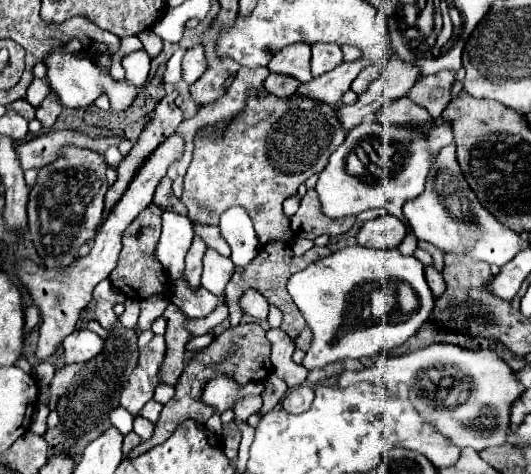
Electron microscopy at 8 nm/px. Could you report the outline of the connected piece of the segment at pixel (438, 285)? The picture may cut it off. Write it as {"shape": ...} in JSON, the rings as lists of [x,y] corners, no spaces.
{"shape":[[[426,266],[424,272],[426,272],[426,282],[428,282],[428,286],[432,288],[432,294],[438,298],[438,296],[444,292],[444,288],[446,288],[442,274],[440,274],[434,266]]]}

